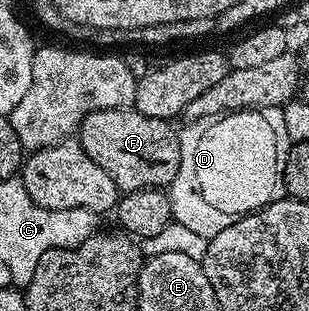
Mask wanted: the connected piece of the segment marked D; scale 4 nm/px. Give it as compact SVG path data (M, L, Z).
M279 109L229 111L226 115L191 121L186 125L188 127L184 131L178 132L181 165L169 188L171 217L189 234L206 241L221 233L221 229L229 229L229 225L253 211L261 210L276 198L275 190L283 187L283 162L287 160L289 143L283 112Z

